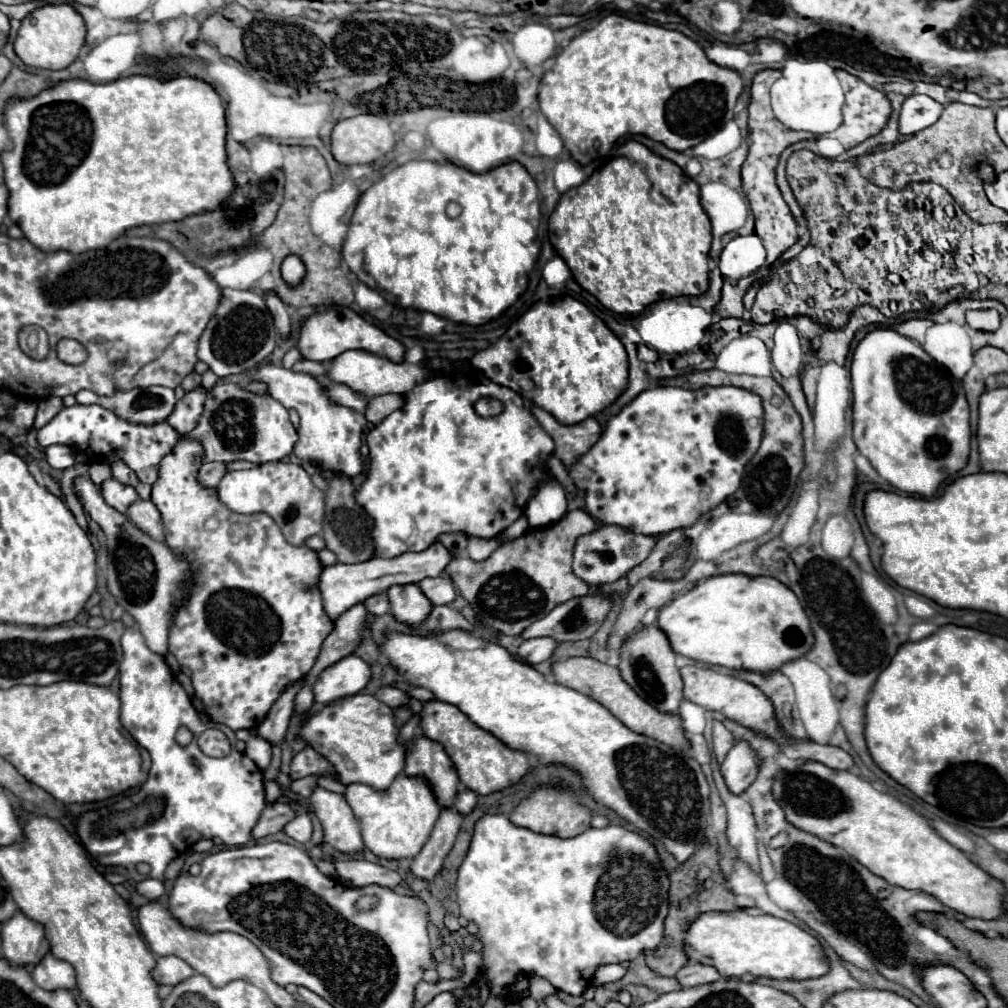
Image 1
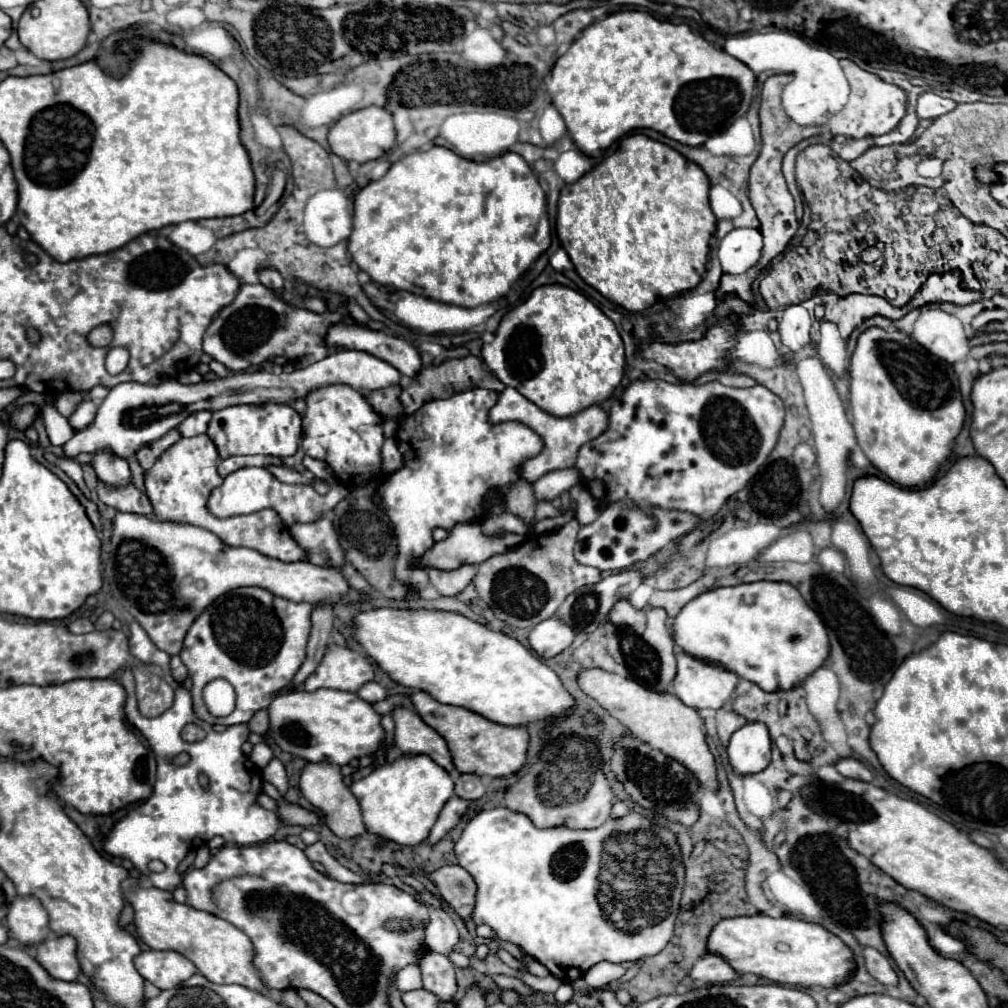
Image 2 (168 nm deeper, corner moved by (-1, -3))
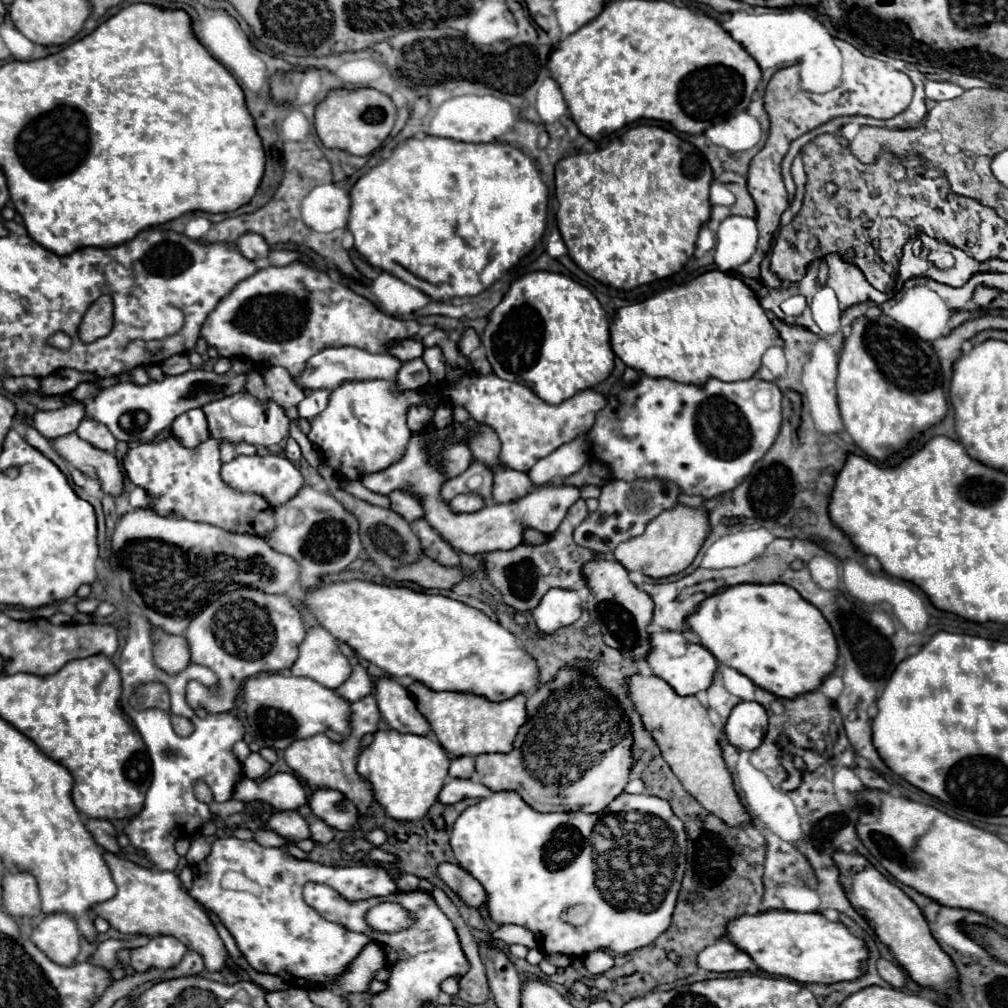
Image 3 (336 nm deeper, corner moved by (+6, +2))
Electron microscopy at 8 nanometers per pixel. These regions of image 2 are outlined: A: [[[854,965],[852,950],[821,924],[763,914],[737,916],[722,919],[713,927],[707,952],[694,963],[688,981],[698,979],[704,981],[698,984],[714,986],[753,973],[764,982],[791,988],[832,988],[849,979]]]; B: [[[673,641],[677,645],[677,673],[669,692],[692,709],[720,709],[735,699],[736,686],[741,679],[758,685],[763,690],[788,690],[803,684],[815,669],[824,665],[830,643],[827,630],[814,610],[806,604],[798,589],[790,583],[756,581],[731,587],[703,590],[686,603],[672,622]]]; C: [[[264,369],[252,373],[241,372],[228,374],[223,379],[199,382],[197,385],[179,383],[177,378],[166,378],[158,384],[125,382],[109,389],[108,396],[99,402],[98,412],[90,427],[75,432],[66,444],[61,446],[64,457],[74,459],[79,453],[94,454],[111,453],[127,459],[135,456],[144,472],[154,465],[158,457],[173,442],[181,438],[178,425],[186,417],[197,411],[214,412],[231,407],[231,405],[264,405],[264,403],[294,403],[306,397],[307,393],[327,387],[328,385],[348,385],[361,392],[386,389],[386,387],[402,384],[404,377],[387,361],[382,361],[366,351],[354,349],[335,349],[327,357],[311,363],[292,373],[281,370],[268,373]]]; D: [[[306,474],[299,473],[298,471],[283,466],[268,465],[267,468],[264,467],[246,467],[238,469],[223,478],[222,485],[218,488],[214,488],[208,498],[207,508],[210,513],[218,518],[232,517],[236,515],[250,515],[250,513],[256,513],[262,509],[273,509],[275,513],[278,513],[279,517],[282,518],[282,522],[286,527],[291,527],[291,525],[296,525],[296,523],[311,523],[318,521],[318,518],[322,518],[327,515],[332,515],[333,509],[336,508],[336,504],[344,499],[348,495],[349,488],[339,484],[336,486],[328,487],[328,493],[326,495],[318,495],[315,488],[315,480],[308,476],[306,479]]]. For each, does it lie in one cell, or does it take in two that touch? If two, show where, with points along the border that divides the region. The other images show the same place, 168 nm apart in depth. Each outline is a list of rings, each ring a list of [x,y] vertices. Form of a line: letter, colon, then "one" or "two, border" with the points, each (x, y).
A: two, border (707, 952), (714, 952), (721, 956), (738, 976)
B: two, border (680, 652), (683, 651), (708, 663), (719, 664), (741, 678)
C: two, border (176, 428), (171, 428), (155, 440), (146, 442), (135, 455)
D: two, border (268, 468), (274, 476), (283, 482), (313, 484)

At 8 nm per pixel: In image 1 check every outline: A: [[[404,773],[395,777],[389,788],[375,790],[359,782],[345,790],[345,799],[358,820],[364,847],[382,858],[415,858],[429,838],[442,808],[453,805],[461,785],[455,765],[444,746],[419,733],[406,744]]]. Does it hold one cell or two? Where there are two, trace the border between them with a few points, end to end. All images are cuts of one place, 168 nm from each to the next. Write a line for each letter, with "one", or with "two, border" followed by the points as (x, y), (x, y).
A: two, border (403, 773), (421, 775), (428, 782), (436, 801), (442, 807)

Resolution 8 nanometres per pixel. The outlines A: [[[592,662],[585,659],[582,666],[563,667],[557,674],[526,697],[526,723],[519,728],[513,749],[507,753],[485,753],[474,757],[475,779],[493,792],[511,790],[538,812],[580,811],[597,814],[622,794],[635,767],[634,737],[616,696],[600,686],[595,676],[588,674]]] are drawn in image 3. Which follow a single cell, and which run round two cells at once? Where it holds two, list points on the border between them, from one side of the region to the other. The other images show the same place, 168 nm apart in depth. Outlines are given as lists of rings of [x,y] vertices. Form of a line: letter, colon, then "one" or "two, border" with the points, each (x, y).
A: one

